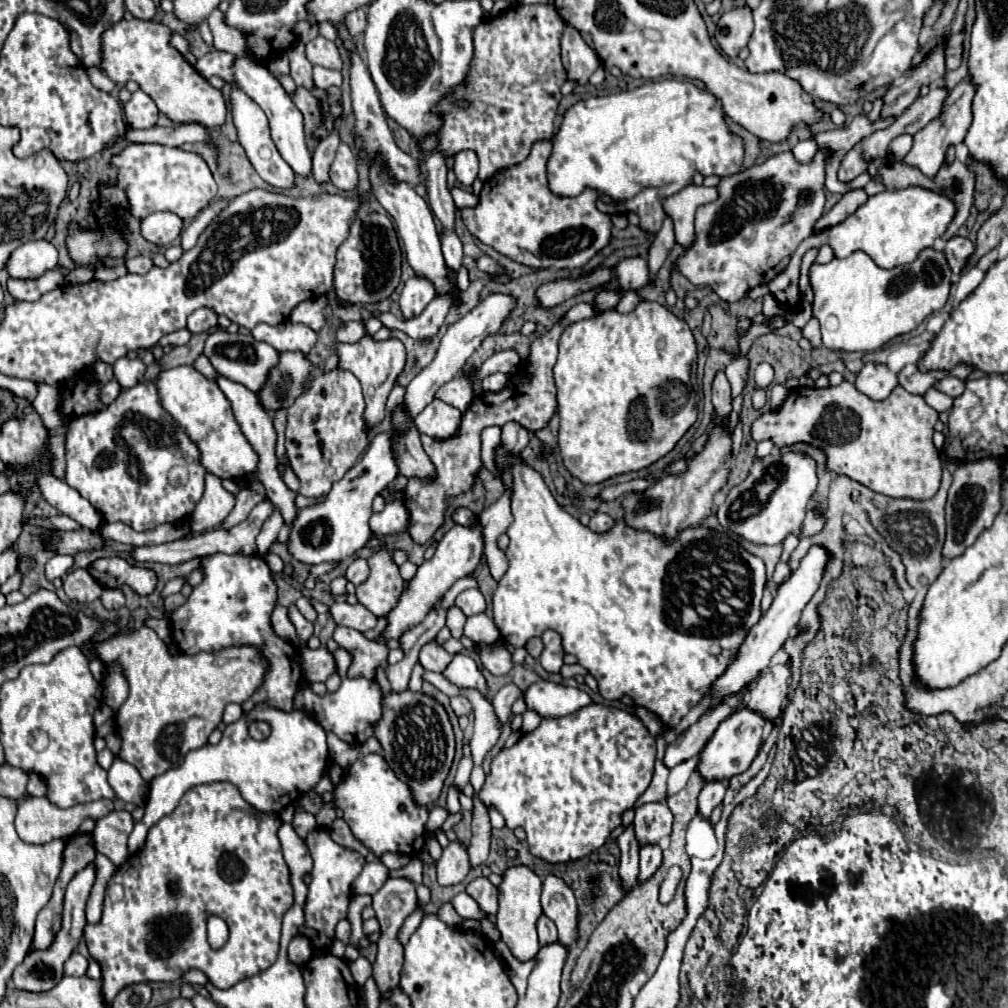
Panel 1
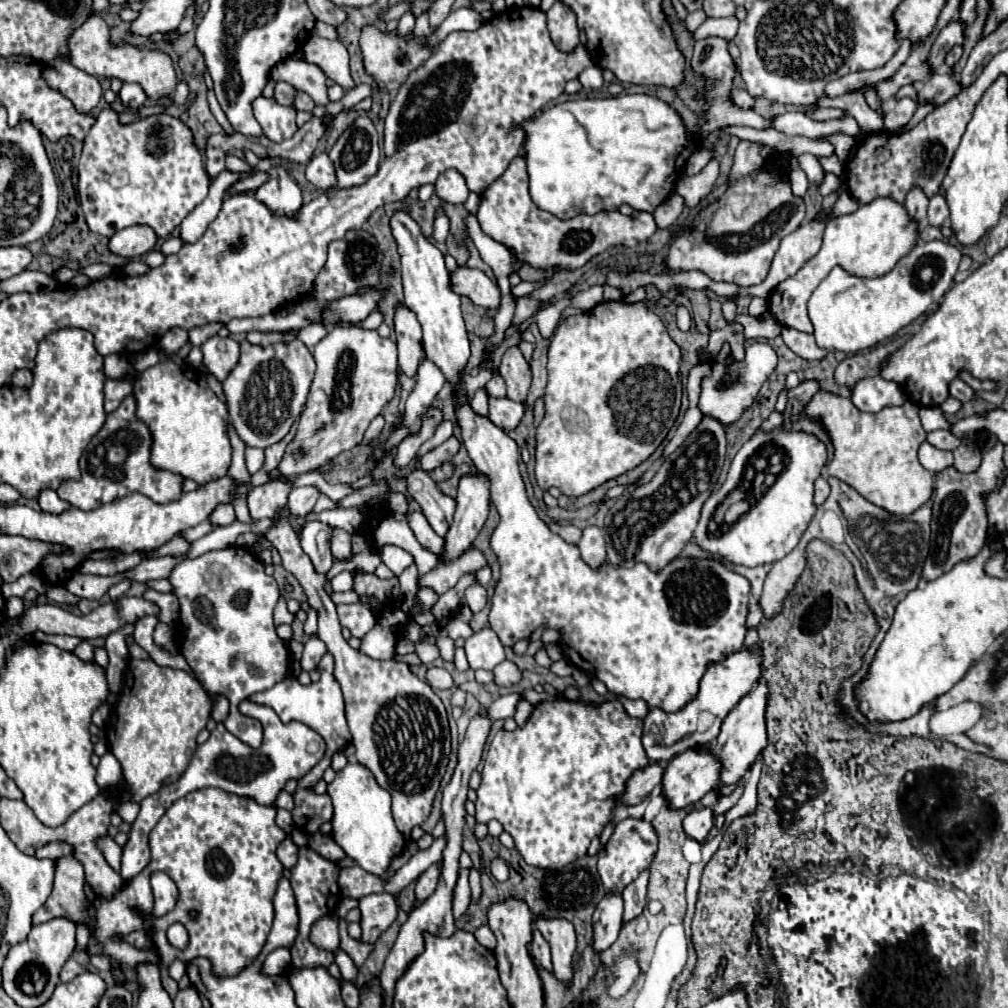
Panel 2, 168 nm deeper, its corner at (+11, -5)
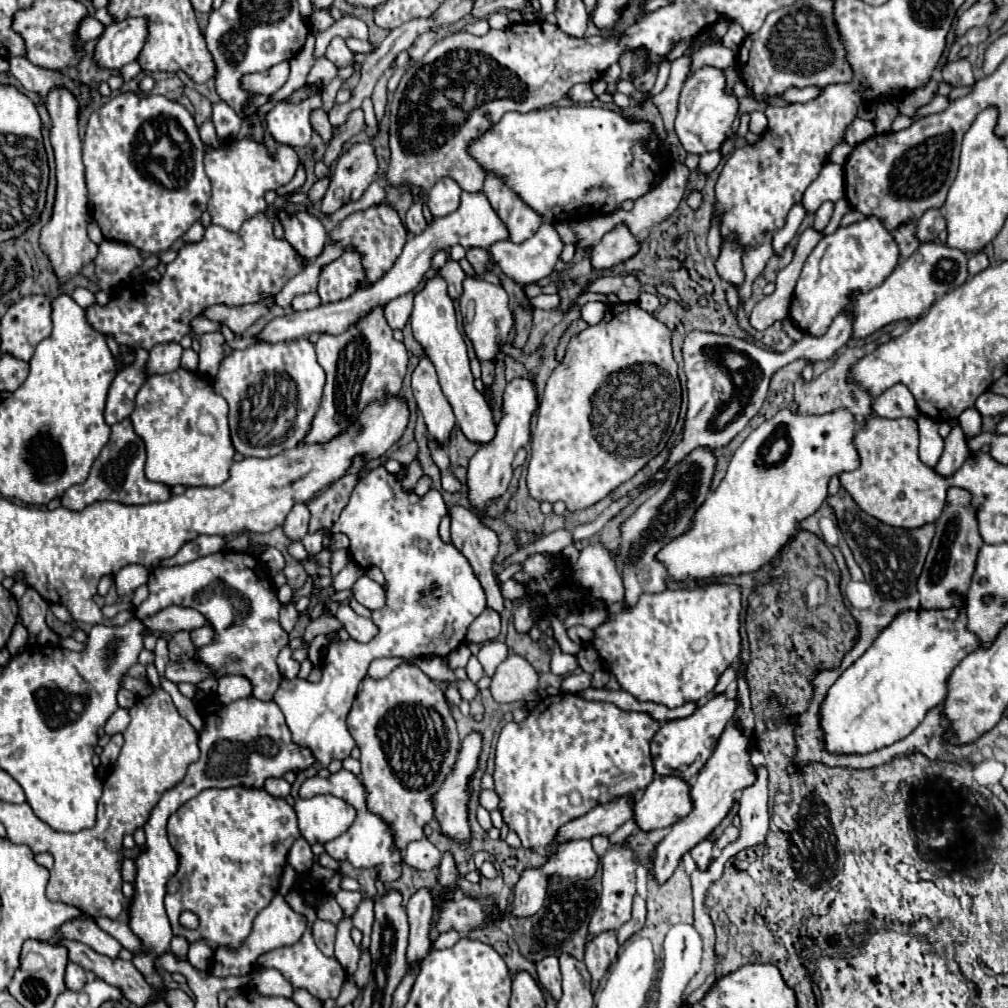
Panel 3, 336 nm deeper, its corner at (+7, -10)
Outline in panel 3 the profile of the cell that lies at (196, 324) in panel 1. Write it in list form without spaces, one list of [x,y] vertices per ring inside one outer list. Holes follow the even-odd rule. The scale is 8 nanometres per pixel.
[[[167,342],[161,346],[153,346],[149,350],[149,362],[147,362],[147,374],[165,374],[179,368],[183,348],[177,342]]]

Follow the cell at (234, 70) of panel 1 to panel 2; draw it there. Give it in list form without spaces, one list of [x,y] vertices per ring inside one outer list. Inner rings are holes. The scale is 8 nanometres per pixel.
[[[259,97],[253,103],[253,111],[255,111],[255,119],[263,127],[263,133],[275,143],[293,137],[293,133],[297,131],[297,123],[295,123],[297,113],[293,107],[281,107],[279,103],[275,103],[275,99]]]

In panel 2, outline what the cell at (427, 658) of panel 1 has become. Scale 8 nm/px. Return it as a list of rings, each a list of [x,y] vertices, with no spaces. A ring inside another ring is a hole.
[[[431,667],[427,671],[427,683],[431,687],[435,687],[435,689],[451,689],[453,687],[451,675],[445,669],[441,669],[441,667]]]

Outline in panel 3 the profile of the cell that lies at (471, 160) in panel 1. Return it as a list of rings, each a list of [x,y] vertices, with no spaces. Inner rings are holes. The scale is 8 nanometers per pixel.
[[[443,178],[439,180],[431,190],[429,190],[429,210],[433,216],[445,216],[457,210],[457,202],[461,202],[461,188],[453,178]]]

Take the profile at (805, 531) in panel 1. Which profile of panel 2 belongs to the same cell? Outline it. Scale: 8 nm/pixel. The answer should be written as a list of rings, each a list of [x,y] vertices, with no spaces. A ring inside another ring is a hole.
[[[819,477],[815,481],[815,505],[821,505],[827,499],[827,495],[829,495],[829,483],[827,483],[827,479]]]

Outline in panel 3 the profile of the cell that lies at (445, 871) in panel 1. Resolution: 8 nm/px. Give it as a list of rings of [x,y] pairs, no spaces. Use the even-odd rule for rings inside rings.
[[[419,888],[405,906],[409,918],[409,948],[407,948],[407,962],[423,960],[429,954],[429,932],[431,932],[431,918],[435,912],[433,892],[431,888]]]

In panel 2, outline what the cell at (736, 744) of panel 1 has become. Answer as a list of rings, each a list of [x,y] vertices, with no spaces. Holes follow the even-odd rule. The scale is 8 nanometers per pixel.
[[[689,749],[673,757],[663,771],[661,787],[669,809],[685,809],[697,803],[717,785],[717,761],[705,749]]]

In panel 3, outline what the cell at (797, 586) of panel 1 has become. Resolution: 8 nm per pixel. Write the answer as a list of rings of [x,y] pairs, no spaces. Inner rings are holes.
[[[715,694],[707,700],[707,704],[697,706],[697,710],[691,716],[663,722],[651,740],[651,758],[655,772],[661,776],[665,774],[681,774],[685,778],[695,776],[707,762],[707,758],[713,754],[723,728],[733,720],[737,708],[739,708],[737,698],[729,698],[727,694]]]

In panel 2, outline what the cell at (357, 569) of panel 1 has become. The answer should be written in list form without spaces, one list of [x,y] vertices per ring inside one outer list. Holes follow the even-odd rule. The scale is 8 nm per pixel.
[[[333,529],[331,553],[337,559],[347,559],[351,555],[351,533],[345,529]]]

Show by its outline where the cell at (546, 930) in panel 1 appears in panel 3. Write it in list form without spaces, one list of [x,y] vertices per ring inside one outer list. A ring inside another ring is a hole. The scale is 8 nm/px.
[[[549,956],[537,962],[537,976],[539,976],[539,982],[553,994],[553,998],[559,1000],[561,998],[561,972],[559,972],[557,956]]]

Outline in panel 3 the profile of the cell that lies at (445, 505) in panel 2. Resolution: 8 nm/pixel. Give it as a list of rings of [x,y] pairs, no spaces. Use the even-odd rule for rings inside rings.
[[[451,504],[447,506],[449,510],[449,516],[451,516],[451,540],[453,540],[453,546],[457,550],[461,550],[465,554],[465,558],[469,560],[469,564],[473,566],[473,572],[477,574],[483,590],[485,590],[485,596],[487,596],[487,606],[493,606],[493,610],[501,612],[503,610],[503,596],[499,592],[499,586],[495,582],[495,576],[493,576],[493,570],[491,570],[491,564],[493,564],[493,558],[497,554],[497,546],[499,546],[499,540],[497,540],[497,534],[489,528],[485,528],[481,524],[481,520],[467,508],[459,506],[459,504]]]

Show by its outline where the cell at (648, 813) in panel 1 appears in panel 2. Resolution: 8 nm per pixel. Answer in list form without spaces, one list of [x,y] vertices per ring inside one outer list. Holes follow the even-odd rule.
[[[625,819],[615,825],[615,831],[607,845],[597,855],[597,871],[601,877],[601,883],[605,887],[605,893],[623,893],[623,889],[639,877],[641,871],[645,871],[653,857],[657,853],[657,835],[653,833],[653,827],[643,819]]]

